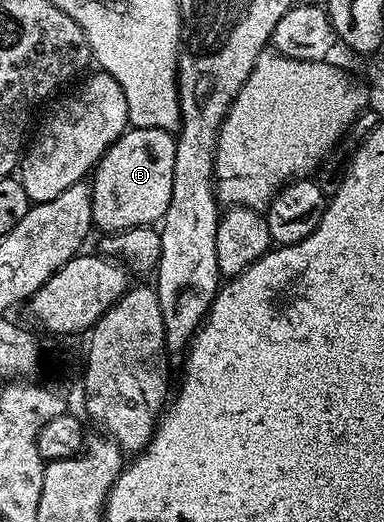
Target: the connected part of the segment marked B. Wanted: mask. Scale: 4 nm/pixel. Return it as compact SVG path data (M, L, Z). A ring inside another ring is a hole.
M131 127L119 136L93 168L91 184L92 224L100 232L124 231L130 227L149 227L158 224L169 209L169 197L173 197L173 161L176 136L165 129Z

